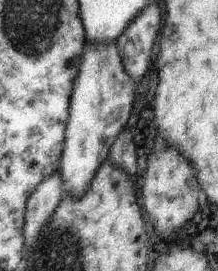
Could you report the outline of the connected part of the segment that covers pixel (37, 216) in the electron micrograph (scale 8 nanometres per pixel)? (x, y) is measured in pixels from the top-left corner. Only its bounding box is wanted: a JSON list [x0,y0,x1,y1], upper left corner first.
[23,171,64,253]

